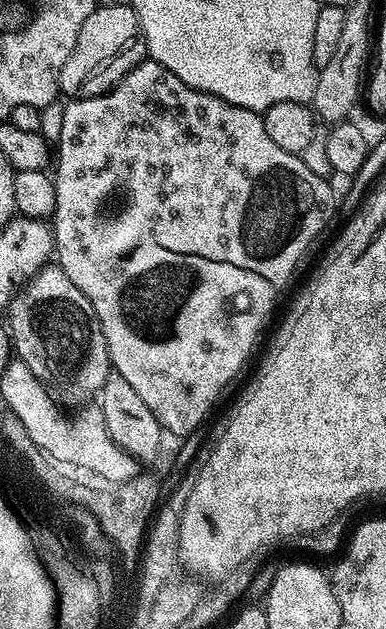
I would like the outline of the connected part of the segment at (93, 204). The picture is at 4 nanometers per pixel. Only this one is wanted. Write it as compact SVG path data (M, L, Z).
M150 60L141 61L135 65L107 93L98 94L92 98L72 97L64 105L63 115L61 116L61 136L57 143L57 157L53 162L53 177L55 179L53 233L55 236L54 253L57 255L57 265L63 269L65 276L69 276L69 280L73 280L73 284L77 284L77 288L81 288L81 292L85 292L89 304L93 304L93 308L97 312L97 320L105 332L105 344L109 348L109 356L111 357L114 373L125 376L125 381L137 391L137 396L141 396L141 400L145 400L145 405L149 407L149 412L153 412L153 416L157 416L160 426L163 427L168 435L179 434L179 436L186 436L194 433L195 430L200 429L204 425L202 422L206 420L207 413L211 410L211 405L222 396L223 389L238 376L239 369L246 364L247 357L250 356L251 349L254 348L255 341L258 340L259 333L262 332L263 325L266 324L267 317L270 316L271 309L274 308L275 301L279 298L279 293L286 288L287 281L290 280L291 273L295 270L295 265L302 260L303 253L311 246L311 241L326 228L327 221L331 218L331 213L336 213L337 198L331 195L330 181L321 175L314 175L305 166L300 155L285 152L285 148L277 148L277 144L273 144L273 139L265 133L262 113L246 110L237 104L229 104L225 100L221 100L212 94L201 92L197 88L189 88L189 84L177 80L177 76L173 76L173 72L169 72L169 68L165 68L161 64Z

